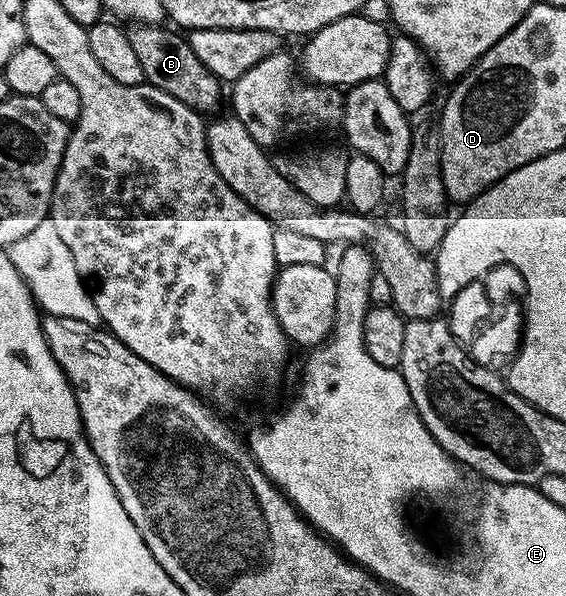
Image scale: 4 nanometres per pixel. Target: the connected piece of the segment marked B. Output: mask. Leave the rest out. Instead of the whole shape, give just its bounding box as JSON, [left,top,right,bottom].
[127,25,223,113]

